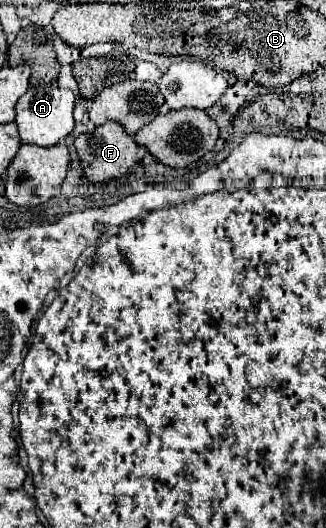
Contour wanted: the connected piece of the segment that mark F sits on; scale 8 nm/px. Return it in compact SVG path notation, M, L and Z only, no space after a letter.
M108 120L106 124L98 126L94 132L78 136L74 140L74 146L78 150L84 174L92 182L110 182L114 178L120 178L128 168L138 164L144 158L144 154L148 152L144 146L138 146L134 142L134 138L128 132L124 132L122 124L116 122L116 120Z

